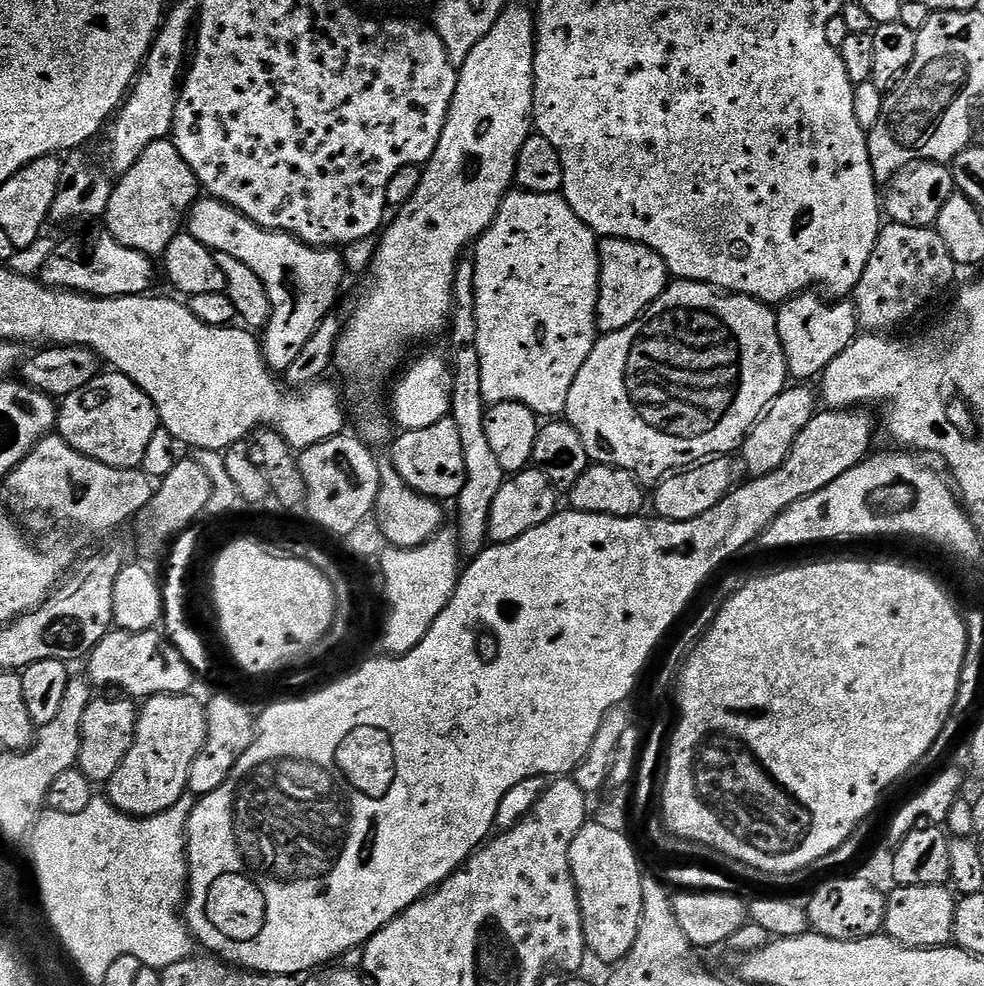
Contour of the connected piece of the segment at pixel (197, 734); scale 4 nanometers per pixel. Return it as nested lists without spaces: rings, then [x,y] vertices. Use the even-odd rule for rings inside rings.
[[[195,695],[183,696],[149,696],[143,701],[136,718],[136,740],[130,746],[126,758],[114,770],[112,777],[106,782],[108,800],[119,812],[128,816],[153,816],[178,802],[188,792],[188,775],[194,758],[198,758],[198,750],[206,742],[206,722],[208,713],[203,703],[195,700]]]

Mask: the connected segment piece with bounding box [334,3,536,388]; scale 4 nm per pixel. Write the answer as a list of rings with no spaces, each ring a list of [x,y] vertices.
[[[509,3],[500,13],[498,22],[494,22],[490,34],[486,34],[486,38],[482,38],[482,42],[478,42],[464,63],[459,65],[454,98],[450,102],[446,126],[434,154],[423,165],[420,181],[412,197],[399,205],[397,212],[400,213],[393,218],[392,225],[390,220],[383,229],[376,257],[372,260],[368,285],[352,317],[343,321],[340,330],[334,364],[337,369],[340,367],[346,379],[353,380],[358,387],[372,388],[382,383],[388,372],[395,373],[401,367],[400,359],[408,343],[428,340],[449,327],[454,307],[452,287],[464,247],[479,240],[498,214],[500,204],[516,178],[518,150],[522,150],[522,142],[526,142],[530,134],[535,53],[536,21],[533,9],[524,4]]]

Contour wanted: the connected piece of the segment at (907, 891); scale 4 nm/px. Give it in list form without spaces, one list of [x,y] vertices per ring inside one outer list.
[[[901,884],[893,889],[886,896],[883,935],[907,948],[943,948],[953,943],[958,900],[951,887]]]

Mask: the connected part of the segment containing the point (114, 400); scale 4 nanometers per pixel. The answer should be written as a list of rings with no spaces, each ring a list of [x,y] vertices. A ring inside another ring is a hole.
[[[108,370],[94,378],[94,382],[82,386],[82,390],[74,390],[74,394],[63,397],[58,408],[55,431],[83,456],[115,468],[140,468],[146,458],[146,446],[150,443],[154,430],[159,427],[161,422],[160,415],[156,413],[156,403],[129,376]]]

